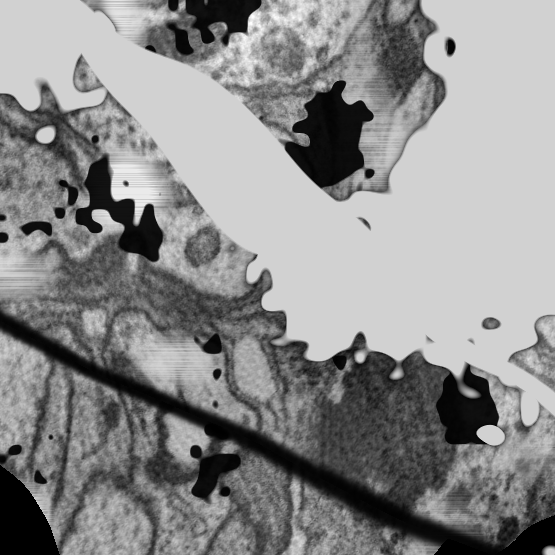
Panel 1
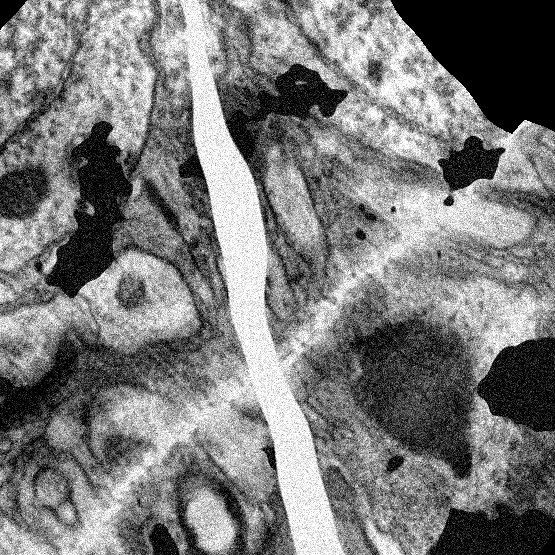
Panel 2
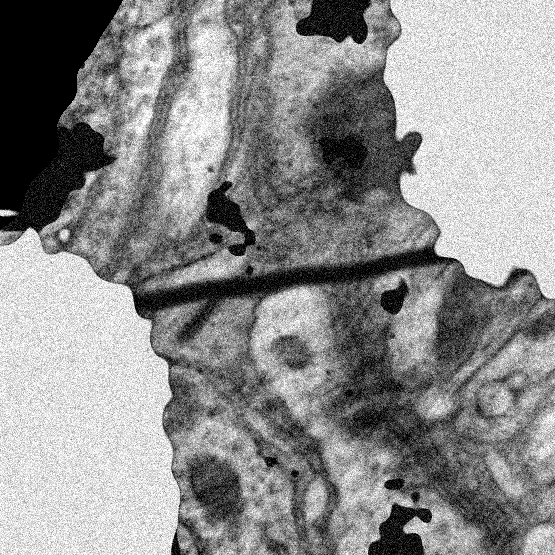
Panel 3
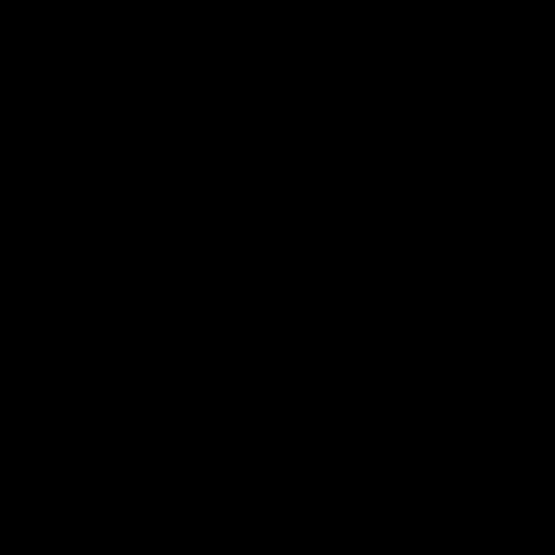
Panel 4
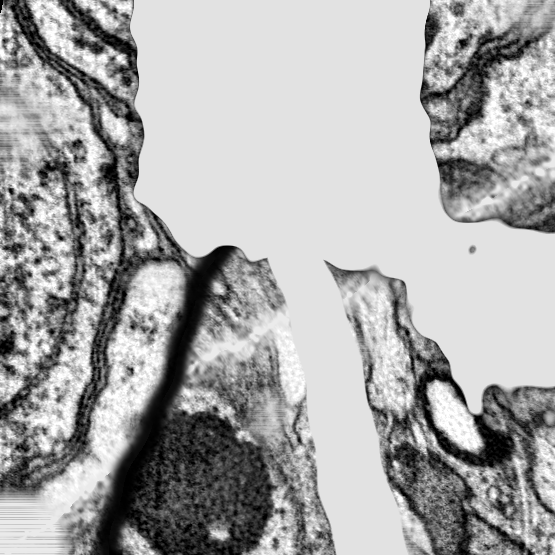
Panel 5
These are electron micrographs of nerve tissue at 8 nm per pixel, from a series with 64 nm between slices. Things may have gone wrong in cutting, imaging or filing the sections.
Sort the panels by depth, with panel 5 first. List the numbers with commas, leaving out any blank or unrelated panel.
5, 1, 3, 2

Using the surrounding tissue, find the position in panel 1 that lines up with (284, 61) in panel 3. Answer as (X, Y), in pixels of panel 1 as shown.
(497, 390)

